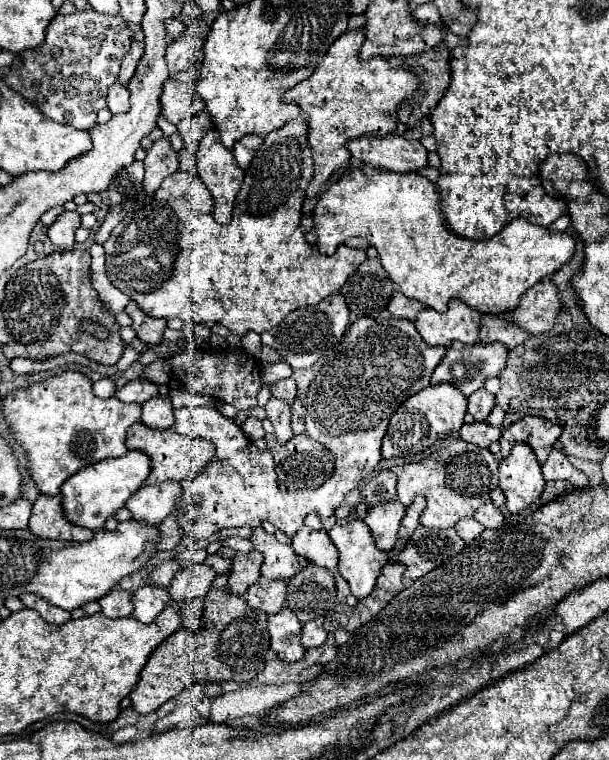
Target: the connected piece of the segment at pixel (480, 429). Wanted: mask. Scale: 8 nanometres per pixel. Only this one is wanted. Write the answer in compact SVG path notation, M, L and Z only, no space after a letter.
M474 422L472 426L462 426L460 428L460 438L464 442L470 442L470 444L476 444L480 448L488 448L492 442L496 442L500 438L502 430L496 428L496 426L490 426L490 424L484 424L484 422Z

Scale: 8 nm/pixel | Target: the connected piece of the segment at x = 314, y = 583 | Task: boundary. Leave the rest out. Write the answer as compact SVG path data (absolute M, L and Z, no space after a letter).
M308 564L292 580L288 580L288 596L284 608L296 612L302 624L324 618L336 604L336 586L332 572L316 564Z

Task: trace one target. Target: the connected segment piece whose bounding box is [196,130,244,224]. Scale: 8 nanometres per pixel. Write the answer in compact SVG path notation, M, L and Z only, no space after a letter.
M214 130L204 134L196 158L198 176L214 198L212 216L218 224L228 224L232 220L234 198L244 180L244 170L236 164L232 152L220 144L220 138Z

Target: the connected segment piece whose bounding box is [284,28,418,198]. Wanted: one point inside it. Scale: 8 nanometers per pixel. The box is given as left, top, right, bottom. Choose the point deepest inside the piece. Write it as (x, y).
(346, 97)

